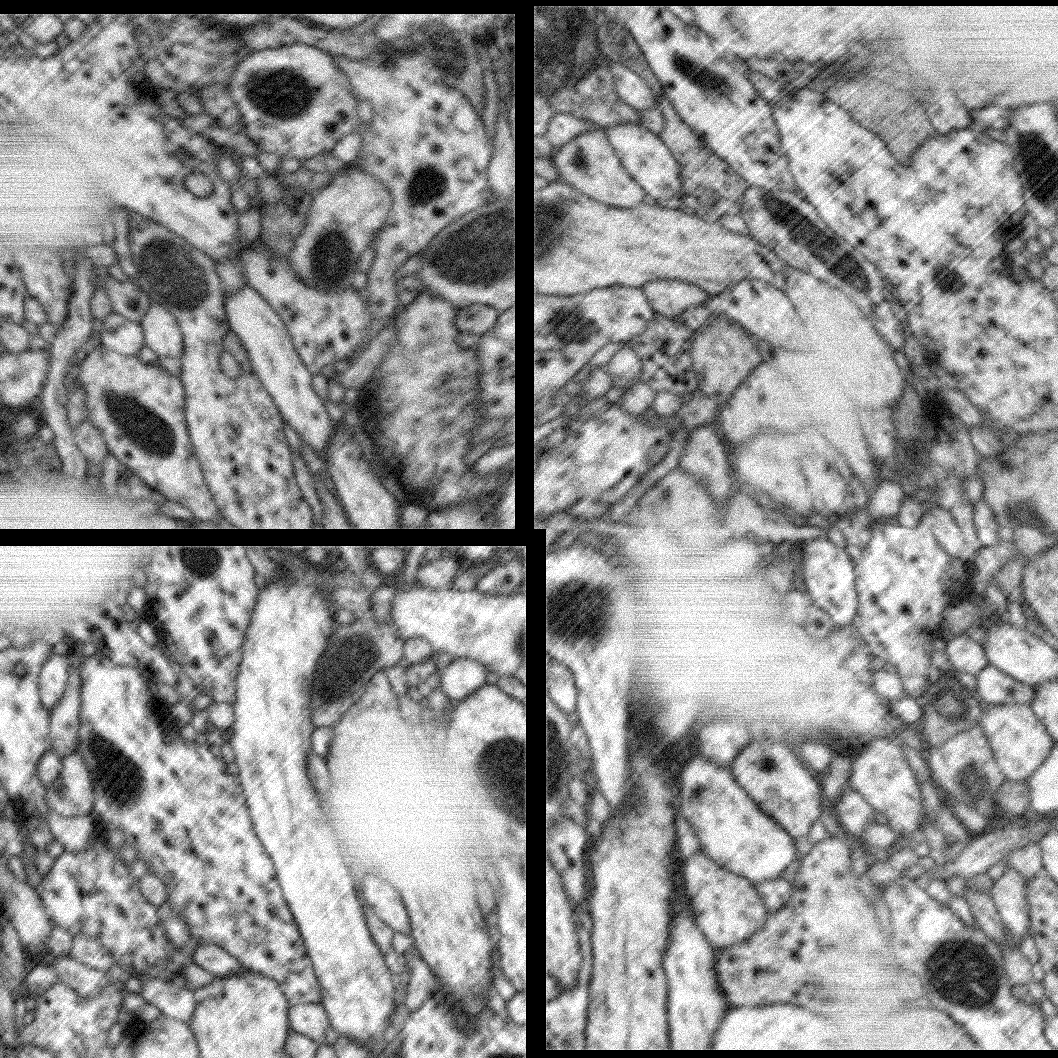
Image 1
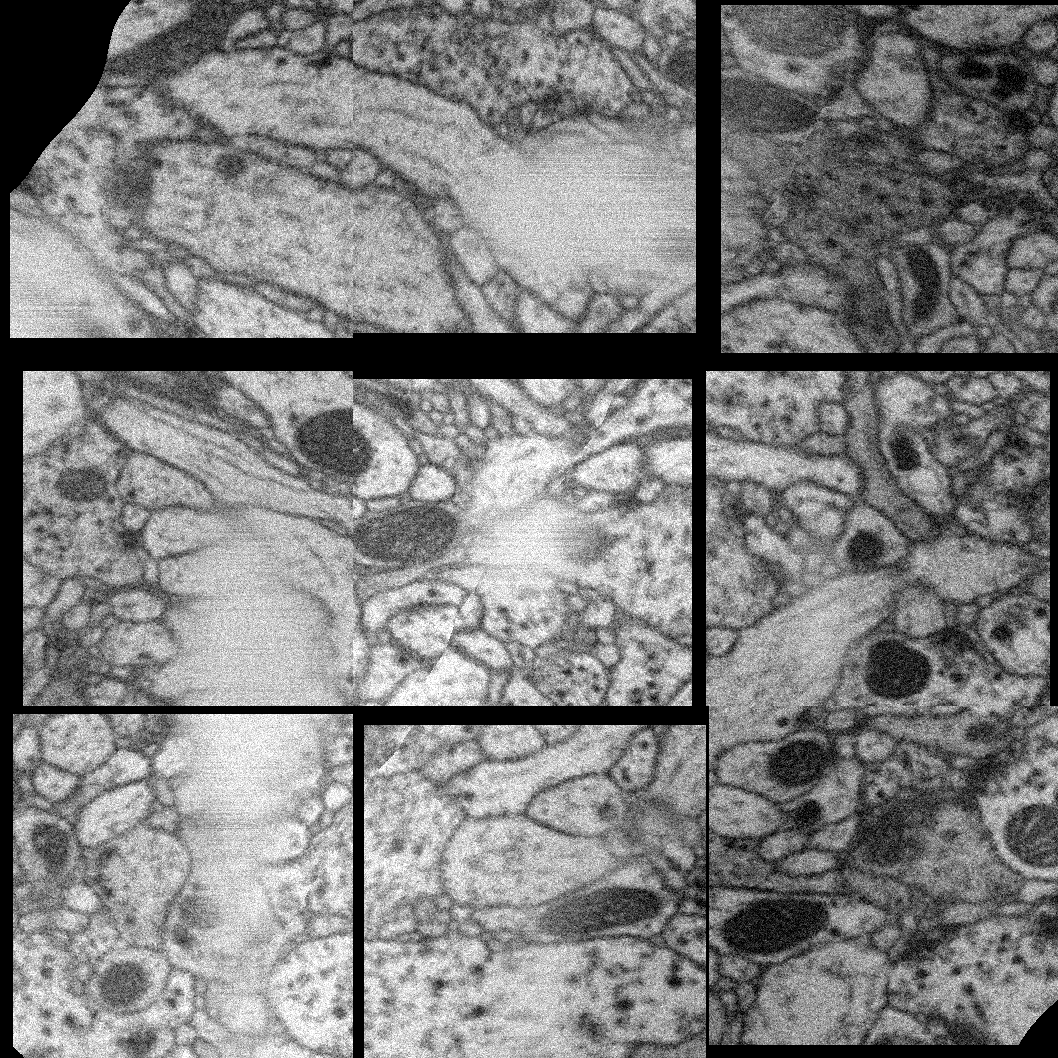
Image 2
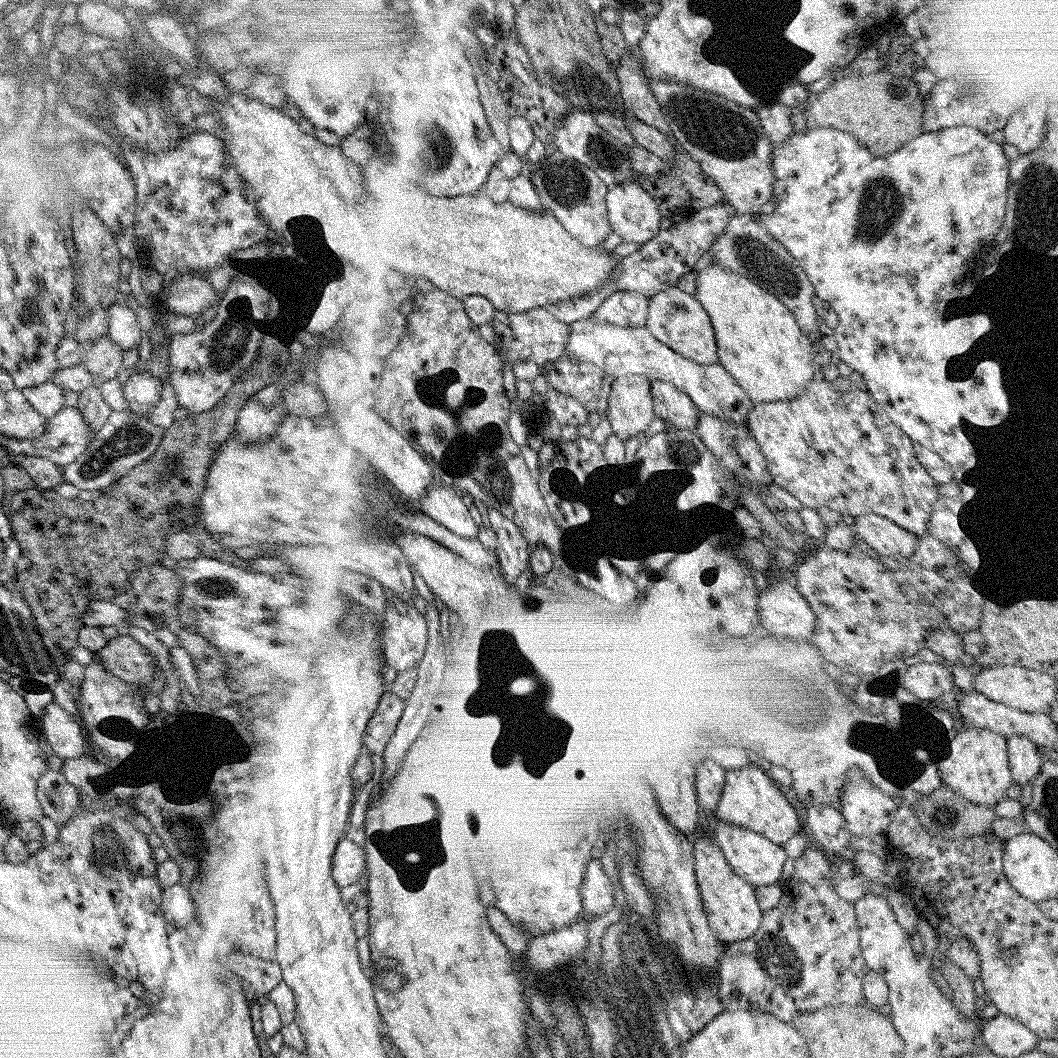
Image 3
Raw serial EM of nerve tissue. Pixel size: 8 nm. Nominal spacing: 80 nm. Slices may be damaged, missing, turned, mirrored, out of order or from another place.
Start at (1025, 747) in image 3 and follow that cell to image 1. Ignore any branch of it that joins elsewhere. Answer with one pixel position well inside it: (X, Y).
(1054, 704)

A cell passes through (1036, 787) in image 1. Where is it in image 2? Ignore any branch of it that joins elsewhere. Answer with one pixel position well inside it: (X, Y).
(23, 755)

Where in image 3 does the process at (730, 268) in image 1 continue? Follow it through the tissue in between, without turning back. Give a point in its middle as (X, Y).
(520, 260)

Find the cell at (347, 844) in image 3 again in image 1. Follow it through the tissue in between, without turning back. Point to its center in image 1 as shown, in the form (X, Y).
(384, 900)

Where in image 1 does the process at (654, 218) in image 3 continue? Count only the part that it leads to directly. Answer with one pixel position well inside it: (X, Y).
(646, 159)

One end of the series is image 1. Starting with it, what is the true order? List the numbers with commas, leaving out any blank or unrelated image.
1, 2, 3

